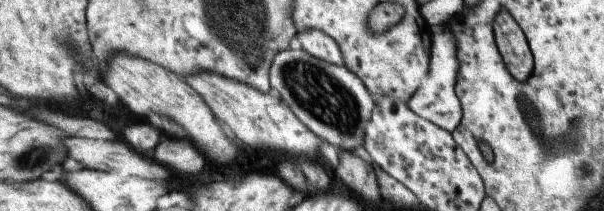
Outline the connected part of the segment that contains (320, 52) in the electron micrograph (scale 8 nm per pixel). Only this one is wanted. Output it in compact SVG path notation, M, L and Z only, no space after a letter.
M306 29L297 35L302 49L280 52L271 66L271 83L281 95L282 100L299 116L313 133L340 149L358 150L365 146L368 130L371 130L372 113L377 97L367 90L364 81L345 65L343 51L331 36L320 29Z

